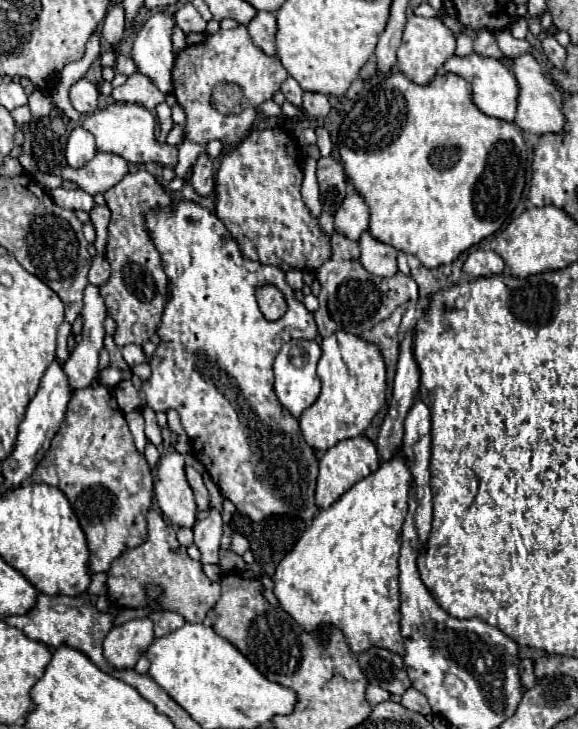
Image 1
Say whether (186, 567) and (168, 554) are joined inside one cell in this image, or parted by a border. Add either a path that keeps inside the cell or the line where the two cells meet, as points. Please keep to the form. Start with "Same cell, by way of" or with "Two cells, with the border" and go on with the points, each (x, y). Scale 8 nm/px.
Same cell, by way of (178, 560)

